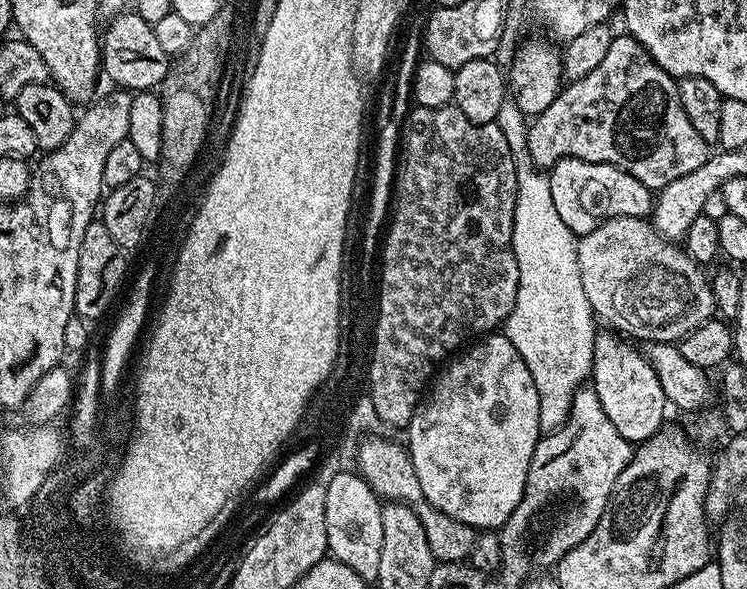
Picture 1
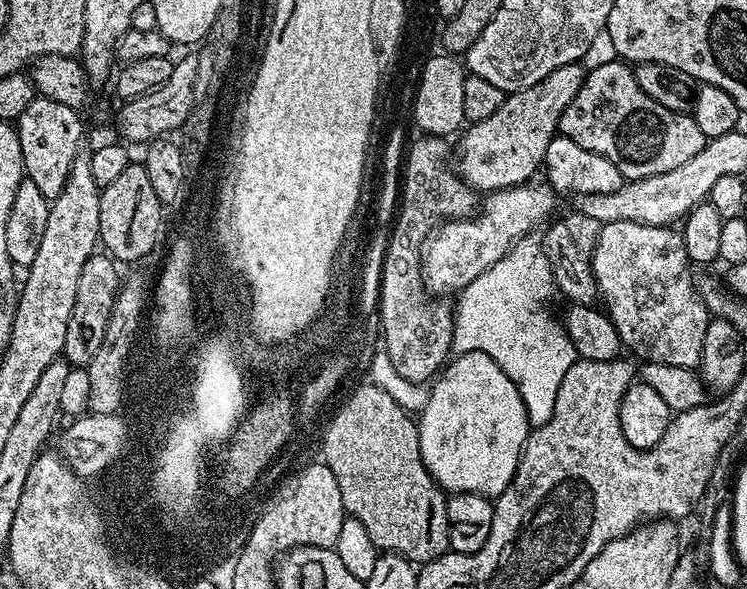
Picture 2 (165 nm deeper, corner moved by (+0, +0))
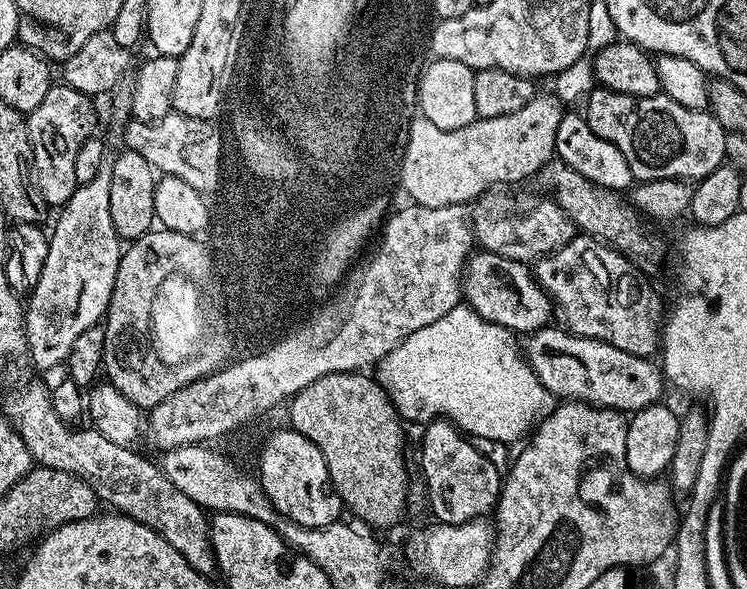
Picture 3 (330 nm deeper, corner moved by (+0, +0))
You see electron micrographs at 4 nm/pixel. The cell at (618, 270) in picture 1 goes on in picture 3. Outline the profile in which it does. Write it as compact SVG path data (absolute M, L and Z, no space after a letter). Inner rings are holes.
M500 196L496 204L492 200L481 199L475 205L470 223L474 240L485 252L497 252L502 258L535 262L542 256L551 256L562 246L566 246L578 234L574 223L556 201L551 198L536 200L525 208L516 208L508 196Z

